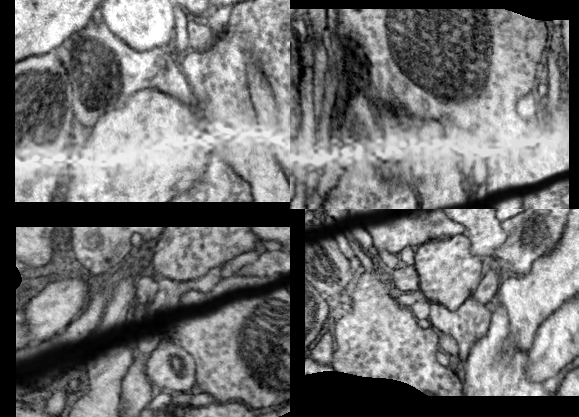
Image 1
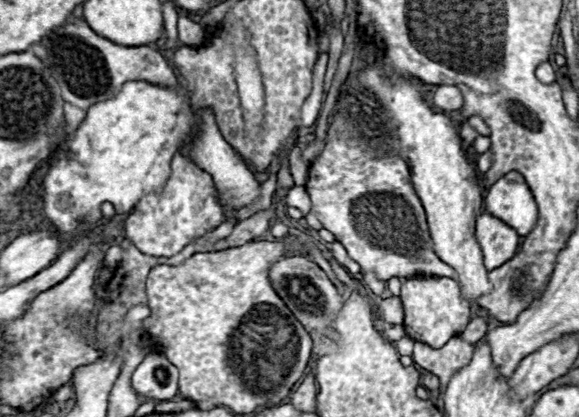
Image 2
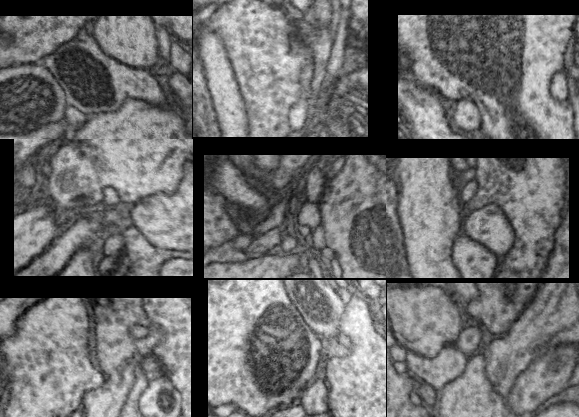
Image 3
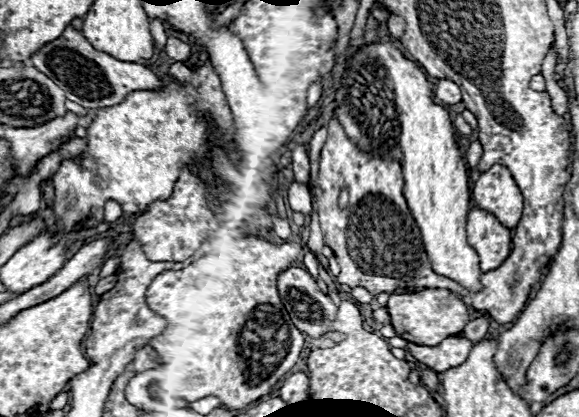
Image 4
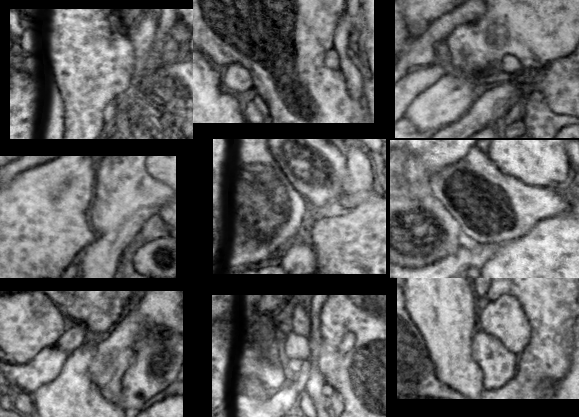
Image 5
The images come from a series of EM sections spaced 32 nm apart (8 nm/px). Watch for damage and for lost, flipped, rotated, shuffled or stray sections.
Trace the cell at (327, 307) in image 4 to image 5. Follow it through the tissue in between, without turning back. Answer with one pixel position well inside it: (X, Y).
(317, 168)

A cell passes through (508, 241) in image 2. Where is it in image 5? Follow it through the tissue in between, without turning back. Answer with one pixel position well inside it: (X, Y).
(500, 366)

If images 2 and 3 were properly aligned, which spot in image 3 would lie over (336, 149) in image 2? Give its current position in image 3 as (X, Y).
(356, 163)

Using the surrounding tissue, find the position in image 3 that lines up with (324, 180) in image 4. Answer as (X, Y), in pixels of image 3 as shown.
(336, 196)

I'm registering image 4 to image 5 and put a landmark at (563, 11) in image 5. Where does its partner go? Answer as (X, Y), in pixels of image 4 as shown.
(157, 155)

